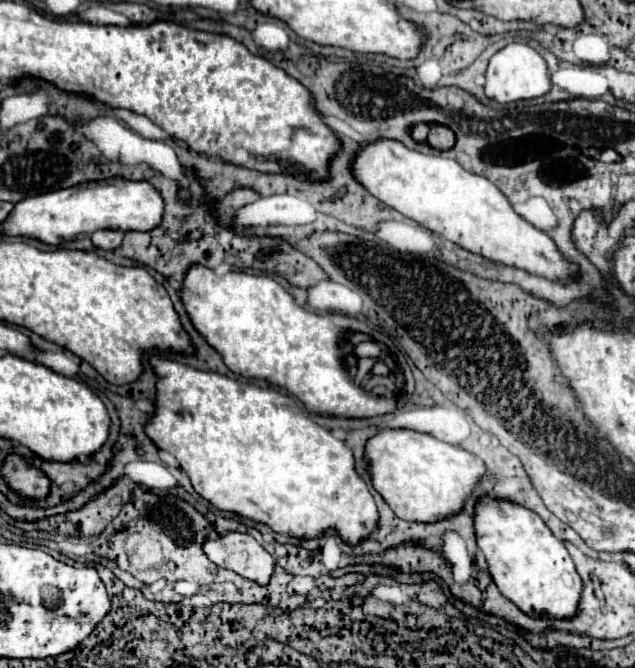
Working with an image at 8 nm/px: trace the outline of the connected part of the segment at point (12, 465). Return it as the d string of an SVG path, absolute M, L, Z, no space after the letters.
M18 453L6 455L2 463L2 479L10 491L26 499L46 499L52 487L52 479Z

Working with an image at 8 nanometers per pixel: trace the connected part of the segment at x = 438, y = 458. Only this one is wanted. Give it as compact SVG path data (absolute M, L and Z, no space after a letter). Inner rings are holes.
M382 429L366 443L372 485L404 521L436 523L464 509L468 491L474 491L486 475L482 459L462 447L448 445L432 435L410 429Z

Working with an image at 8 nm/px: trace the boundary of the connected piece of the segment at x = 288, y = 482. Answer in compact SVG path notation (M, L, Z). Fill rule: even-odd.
M152 355L150 363L158 375L158 385L156 413L146 423L146 435L158 449L170 451L182 463L196 493L216 509L248 517L272 527L276 533L298 539L316 539L334 529L352 547L376 531L380 515L366 481L356 473L352 449L320 427L288 393L238 383L226 375L198 371L160 355Z

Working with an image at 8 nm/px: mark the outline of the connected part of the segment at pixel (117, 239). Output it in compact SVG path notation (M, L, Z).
M104 229L104 231L96 231L90 235L92 245L104 251L112 251L116 247L120 247L124 233L122 231L112 231L112 229Z

